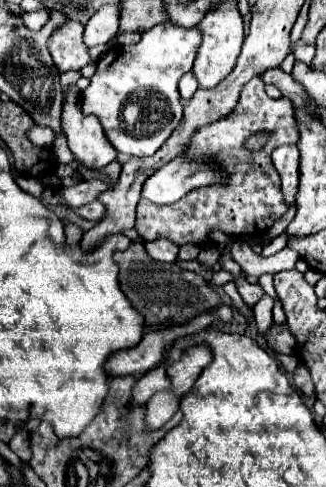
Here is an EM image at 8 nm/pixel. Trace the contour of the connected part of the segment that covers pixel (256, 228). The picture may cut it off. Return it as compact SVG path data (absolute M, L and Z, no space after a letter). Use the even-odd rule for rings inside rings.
M261 77L251 79L241 91L239 107L235 107L235 111L227 119L211 123L211 127L203 127L203 131L195 135L195 143L191 143L189 147L189 151L213 155L219 165L225 163L229 185L195 189L187 193L181 201L167 207L141 198L137 205L135 229L143 241L165 237L175 245L197 245L209 237L211 229L221 229L229 237L253 239L261 237L287 211L283 207L279 173L271 163L271 151L279 145L299 141L299 121L295 117L295 107L287 97L271 99L267 97L263 87L265 83L261 81ZM257 133L269 133L269 139L259 151L249 151L245 147L245 141Z

